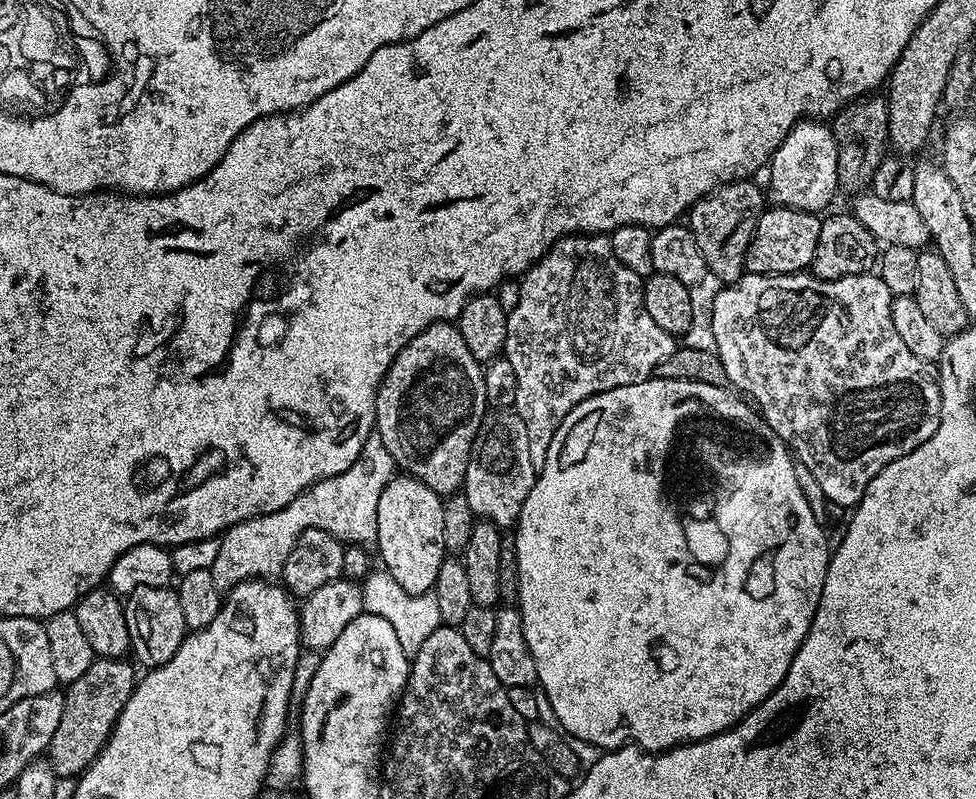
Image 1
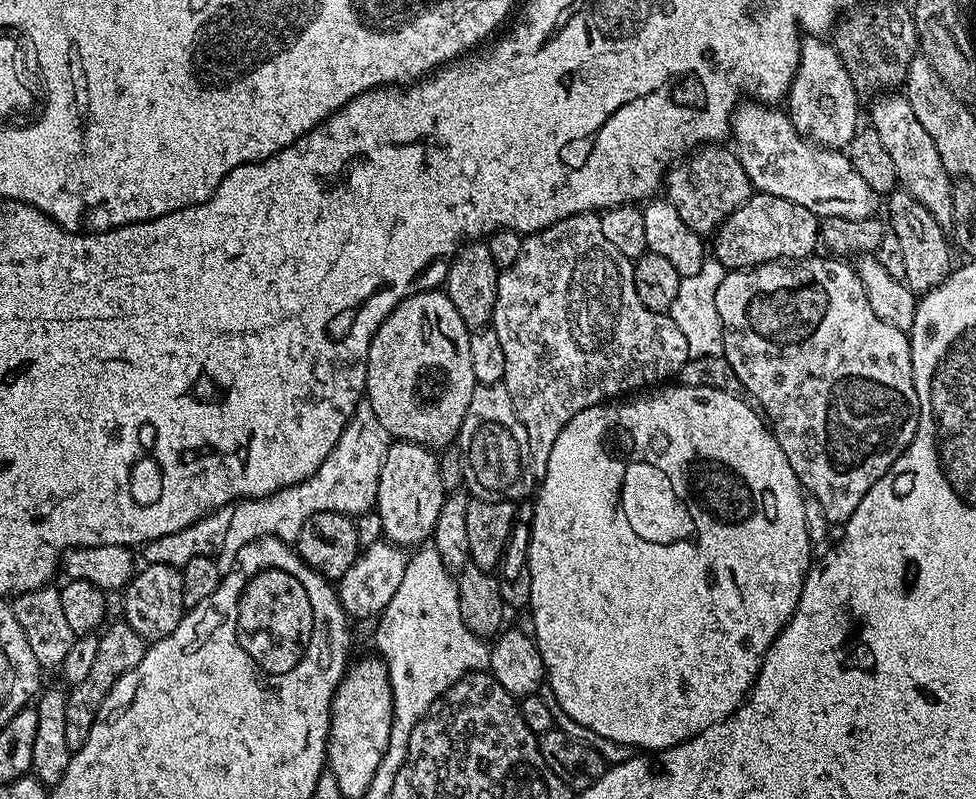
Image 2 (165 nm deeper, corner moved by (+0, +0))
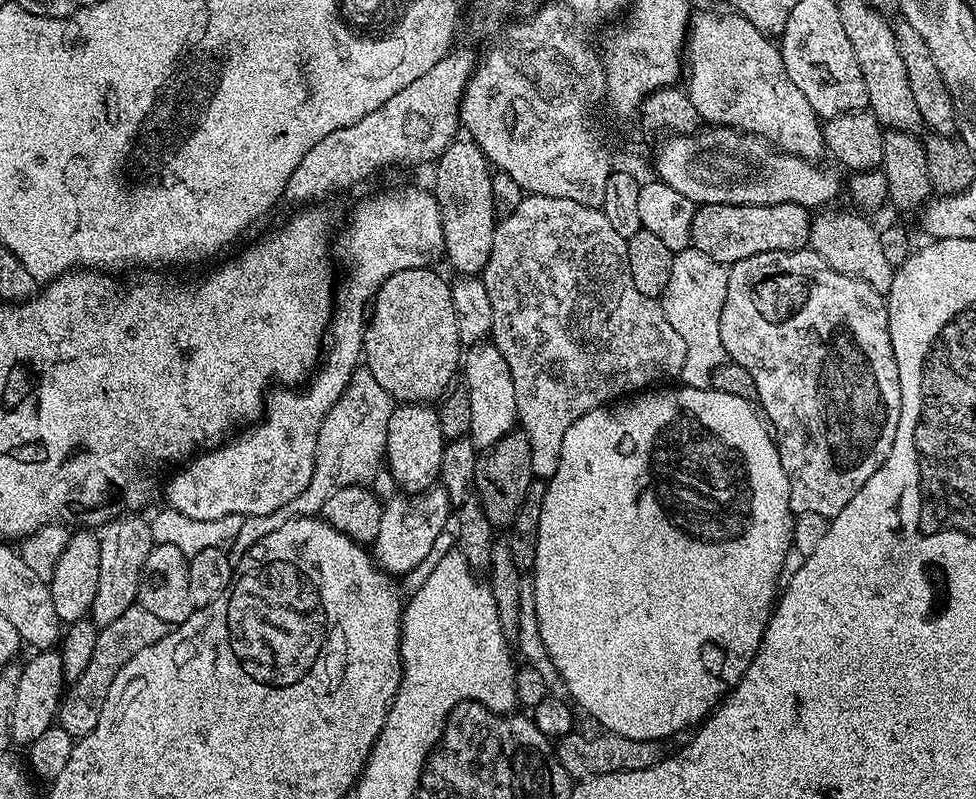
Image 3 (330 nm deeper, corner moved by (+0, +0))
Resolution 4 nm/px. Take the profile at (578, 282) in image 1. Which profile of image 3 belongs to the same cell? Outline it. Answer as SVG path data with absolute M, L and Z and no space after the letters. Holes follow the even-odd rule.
M525 195L521 204L497 223L494 250L490 250L490 262L483 270L482 279L486 286L486 294L490 298L490 310L494 310L490 340L502 354L502 358L506 358L506 366L510 366L510 378L514 382L518 428L526 434L528 439L528 464L532 468L533 477L541 481L551 480L558 470L562 438L566 438L566 430L570 430L570 426L574 426L574 422L578 422L582 414L611 405L629 394L651 389L667 381L664 380L667 376L679 377L682 366L686 362L686 342L682 342L682 334L678 334L678 330L674 330L674 326L666 322L666 314L659 303L642 294L634 286L628 261L628 241L620 237L618 230L614 230L610 222L606 222L606 214L600 208L587 208L585 204L566 198Z

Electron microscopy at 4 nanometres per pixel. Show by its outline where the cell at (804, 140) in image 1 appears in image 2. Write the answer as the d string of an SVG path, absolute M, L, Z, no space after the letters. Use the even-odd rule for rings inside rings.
M816 34L803 37L800 65L786 97L786 111L798 134L822 148L847 149L856 137L860 120L858 89L846 70L844 60L827 39Z

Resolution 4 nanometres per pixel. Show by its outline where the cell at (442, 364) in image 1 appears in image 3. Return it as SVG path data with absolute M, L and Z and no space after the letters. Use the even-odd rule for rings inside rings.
M415 268L387 276L376 292L370 323L364 329L363 363L396 402L439 401L462 368L460 319L452 301L452 284L432 271L436 270Z

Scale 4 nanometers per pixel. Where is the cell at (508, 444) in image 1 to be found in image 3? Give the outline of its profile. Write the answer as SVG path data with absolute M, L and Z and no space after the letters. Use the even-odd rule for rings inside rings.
M481 342L467 349L462 360L462 376L465 376L466 387L470 394L470 430L468 436L477 450L495 449L500 440L517 427L516 403L514 402L514 382L510 378L510 366L506 366L506 358L498 351L495 344Z

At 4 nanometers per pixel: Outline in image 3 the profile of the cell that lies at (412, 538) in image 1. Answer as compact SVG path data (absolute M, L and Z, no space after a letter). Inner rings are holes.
M397 403L390 414L386 430L387 471L392 472L397 484L405 493L424 492L440 479L442 450L446 441L440 425L440 413L427 403Z

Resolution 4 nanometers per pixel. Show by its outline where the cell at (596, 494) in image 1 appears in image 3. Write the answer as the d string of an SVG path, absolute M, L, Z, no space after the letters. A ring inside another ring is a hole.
M668 386L644 390L623 402L590 410L582 414L570 430L566 430L558 470L544 489L540 521L536 527L536 557L530 569L542 639L558 673L566 682L568 695L575 707L589 712L604 727L601 729L605 733L661 742L667 741L667 736L678 735L683 728L699 725L746 674L760 648L768 619L778 600L783 562L786 552L793 547L794 519L790 506L790 482L786 478L786 470L782 470L780 452L776 449L769 425L762 419L753 401L722 393L711 386L664 387Z

